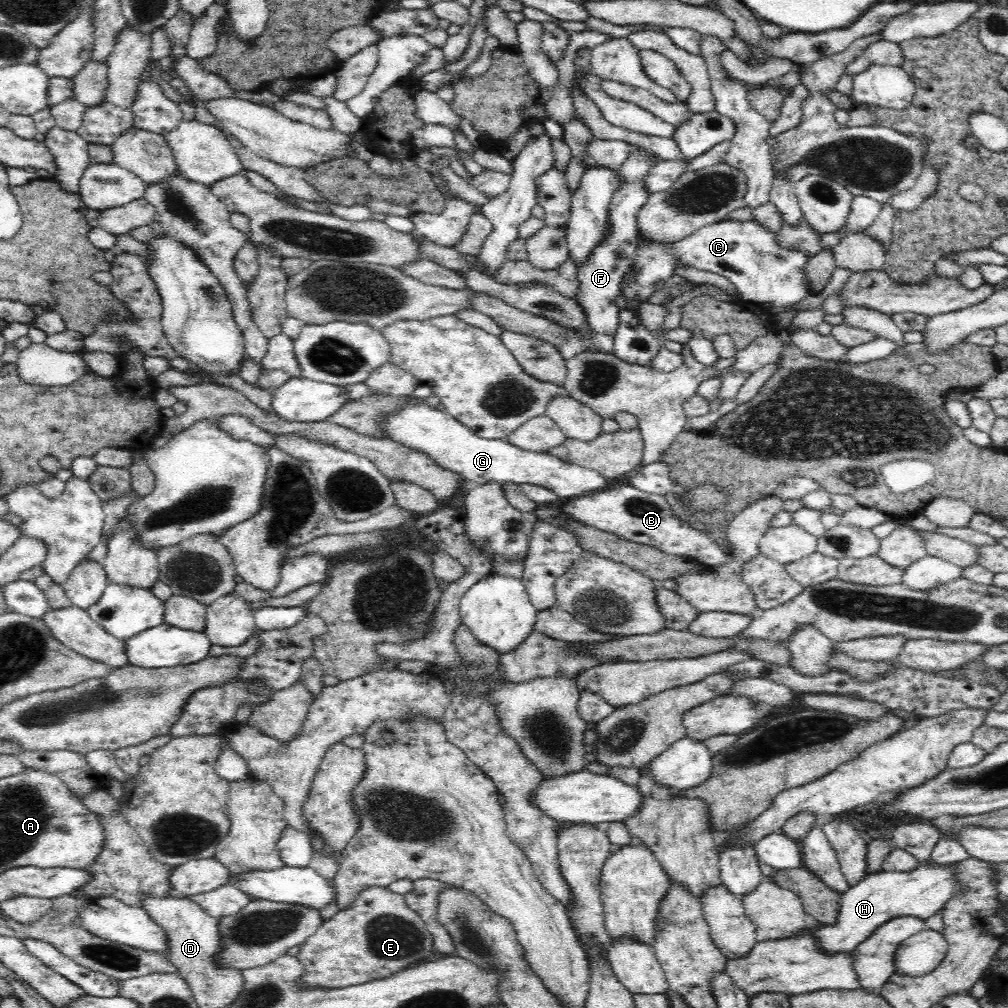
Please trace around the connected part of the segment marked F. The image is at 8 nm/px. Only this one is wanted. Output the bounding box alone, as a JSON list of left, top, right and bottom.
[574,148,659,337]

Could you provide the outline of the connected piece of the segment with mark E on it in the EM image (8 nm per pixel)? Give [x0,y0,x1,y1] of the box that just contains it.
[297,886,437,990]

